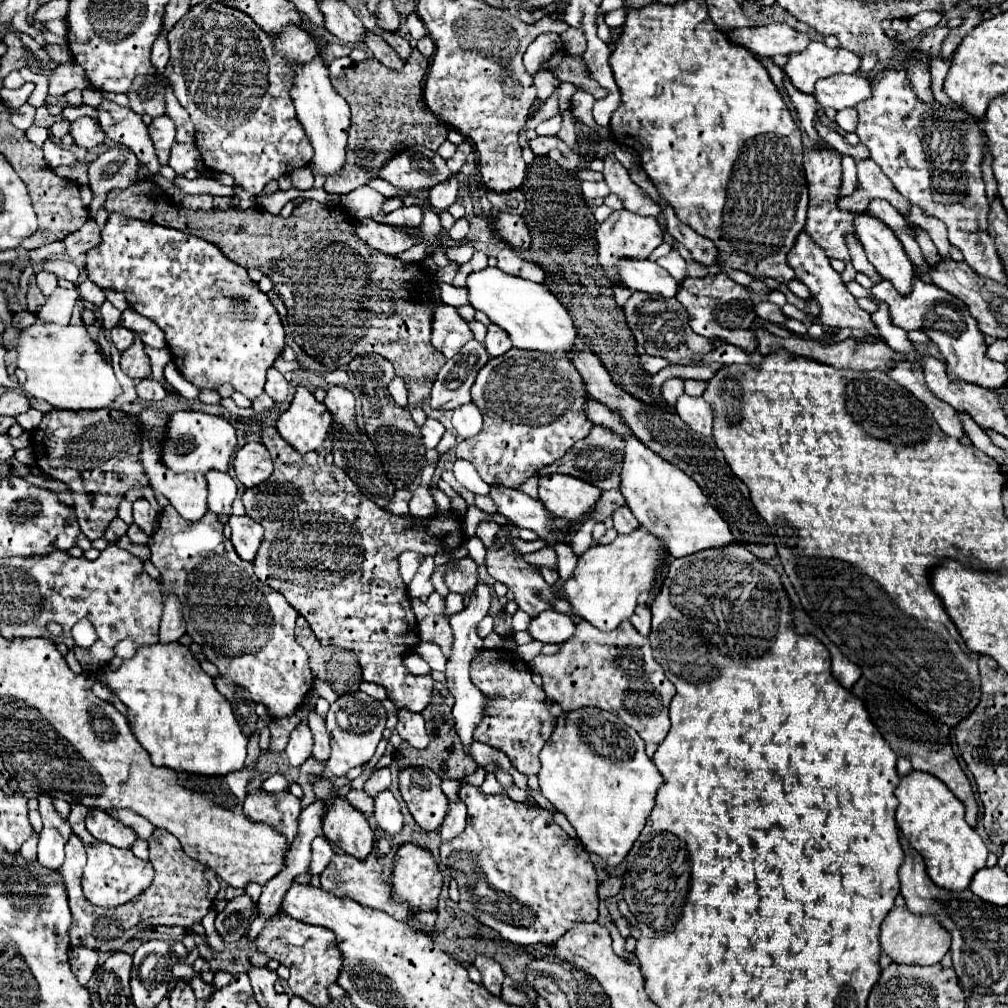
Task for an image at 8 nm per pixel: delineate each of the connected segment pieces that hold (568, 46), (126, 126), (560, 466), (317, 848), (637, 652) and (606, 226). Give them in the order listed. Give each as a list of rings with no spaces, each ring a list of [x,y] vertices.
[[[570,27],[568,31],[564,31],[560,35],[560,39],[562,39],[562,45],[564,45],[564,53],[568,57],[580,57],[586,51],[586,37],[580,29]]]
[[[102,99],[102,103],[96,107],[98,111],[98,121],[104,129],[104,133],[120,143],[126,145],[136,153],[140,159],[142,167],[146,167],[152,175],[158,175],[160,171],[160,161],[156,157],[154,143],[150,141],[148,135],[148,125],[142,121],[138,113],[134,113],[128,107],[120,107],[114,101]]]
[[[596,425],[596,427],[592,427],[592,431],[590,431],[588,437],[584,437],[578,443],[574,443],[574,449],[570,449],[570,453],[566,453],[566,457],[562,457],[562,461],[554,461],[552,465],[546,465],[546,469],[540,469],[536,473],[536,477],[530,477],[520,487],[520,491],[524,491],[526,495],[530,495],[532,499],[536,499],[538,497],[538,479],[546,477],[546,475],[552,475],[552,473],[564,473],[564,475],[572,475],[572,477],[584,479],[584,481],[596,485],[602,491],[618,489],[620,469],[622,469],[622,441],[620,441],[620,437],[614,435],[614,433],[610,433],[604,427]]]
[[[324,835],[316,837],[316,839],[312,841],[312,863],[310,863],[310,873],[312,873],[312,875],[320,875],[320,873],[326,869],[326,865],[330,863],[332,855],[334,855],[334,851],[332,851],[330,841],[326,841]]]
[[[580,621],[574,637],[566,641],[556,655],[534,657],[530,669],[542,675],[542,687],[548,699],[560,703],[564,711],[578,707],[606,709],[636,729],[646,743],[662,743],[670,731],[668,707],[676,689],[654,661],[648,639],[642,637],[630,621],[622,621],[622,625],[610,633],[600,631],[588,621]]]
[[[620,209],[620,211],[612,211],[612,215],[598,225],[596,239],[598,239],[598,263],[604,267],[606,277],[612,283],[620,283],[620,275],[614,265],[616,259],[618,257],[630,257],[630,259],[632,257],[634,259],[650,257],[650,253],[662,243],[662,231],[660,231],[660,225],[654,217],[642,217],[632,211]]]

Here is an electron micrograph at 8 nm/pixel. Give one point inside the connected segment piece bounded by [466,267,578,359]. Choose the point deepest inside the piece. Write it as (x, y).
(535, 320)

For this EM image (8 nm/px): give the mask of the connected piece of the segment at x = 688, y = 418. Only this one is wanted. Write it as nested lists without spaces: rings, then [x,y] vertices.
[[[688,395],[678,397],[676,413],[692,431],[696,431],[704,437],[712,435],[712,409],[702,397],[698,397],[698,399],[688,397]]]

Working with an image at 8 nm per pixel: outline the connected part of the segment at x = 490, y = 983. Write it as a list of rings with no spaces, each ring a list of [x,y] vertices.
[[[478,955],[474,959],[474,967],[482,975],[482,985],[492,995],[498,995],[500,993],[500,987],[502,987],[502,981],[504,981],[504,971],[502,971],[500,963],[494,961],[494,959],[490,959],[490,957],[486,957],[486,955]]]

